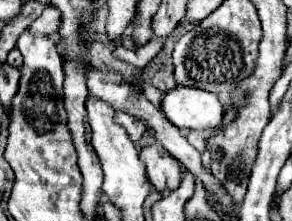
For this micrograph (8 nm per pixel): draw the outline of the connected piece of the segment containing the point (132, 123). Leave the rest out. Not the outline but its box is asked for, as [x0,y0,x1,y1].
[116,112,146,142]

